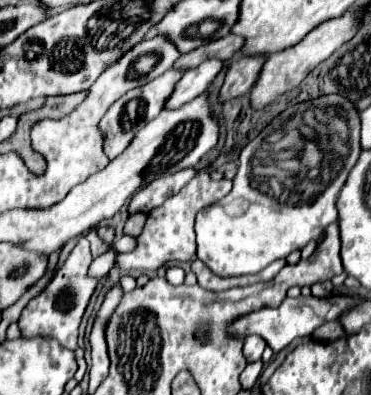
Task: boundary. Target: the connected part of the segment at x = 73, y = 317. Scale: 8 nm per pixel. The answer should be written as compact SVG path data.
M80 237L75 249L67 257L67 261L61 267L61 273L53 277L49 287L35 299L29 301L29 305L23 309L19 317L19 329L23 337L35 337L35 335L47 335L63 343L63 347L75 351L77 349L77 335L79 335L79 325L83 319L83 313L89 305L89 299L95 291L97 279L89 277L89 265L93 261L90 251L90 244L86 237Z

